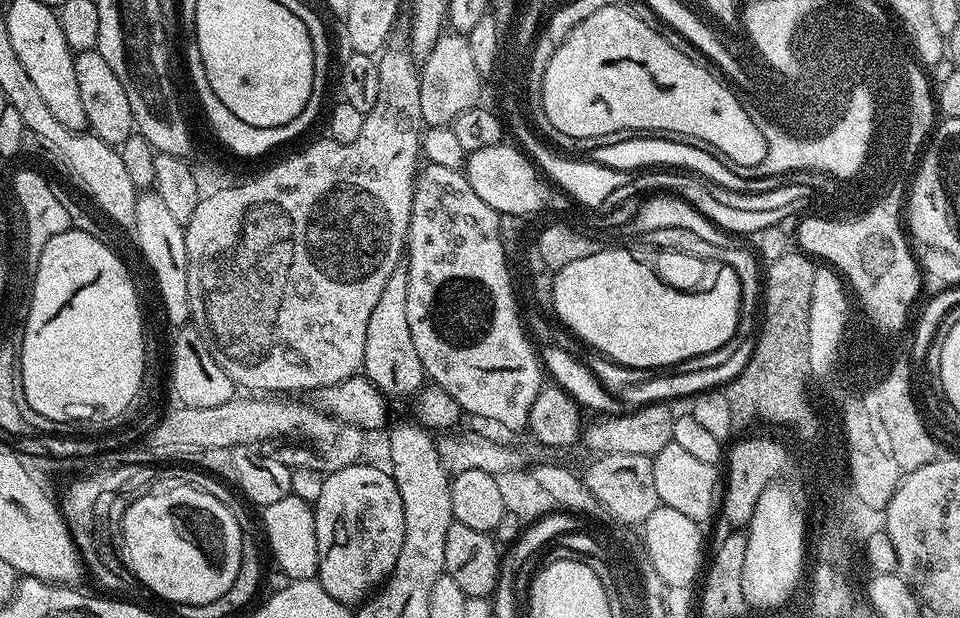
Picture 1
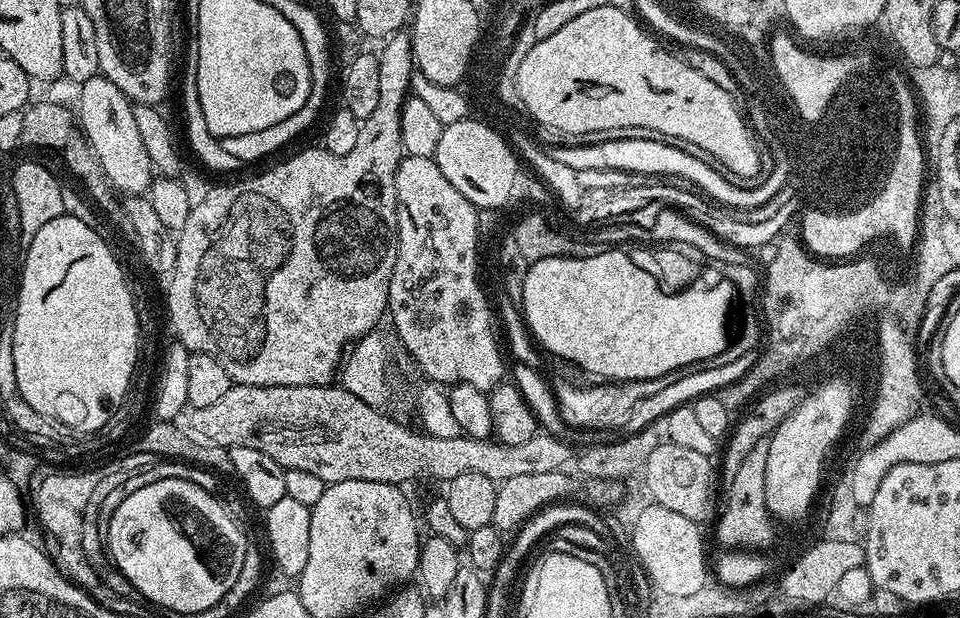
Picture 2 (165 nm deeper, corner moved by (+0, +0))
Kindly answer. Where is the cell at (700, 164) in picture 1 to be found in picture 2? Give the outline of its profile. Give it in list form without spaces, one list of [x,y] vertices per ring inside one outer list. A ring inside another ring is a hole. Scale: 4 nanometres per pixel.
[[[615,140],[605,142],[603,146],[582,146],[581,148],[561,148],[559,146],[551,149],[552,157],[555,161],[562,162],[563,165],[570,166],[577,170],[602,170],[602,171],[628,171],[638,174],[656,175],[659,178],[672,178],[677,176],[680,180],[689,180],[701,193],[709,192],[711,199],[717,205],[728,210],[738,210],[748,214],[753,210],[759,210],[763,204],[772,204],[772,199],[782,184],[785,183],[782,170],[770,173],[770,178],[754,186],[753,189],[744,189],[742,186],[733,186],[731,182],[726,182],[718,170],[710,170],[710,166],[705,166],[703,162],[698,162],[698,158],[690,158],[690,154],[682,154],[682,150],[673,150],[671,146],[662,146],[662,142],[630,142],[629,140]]]

